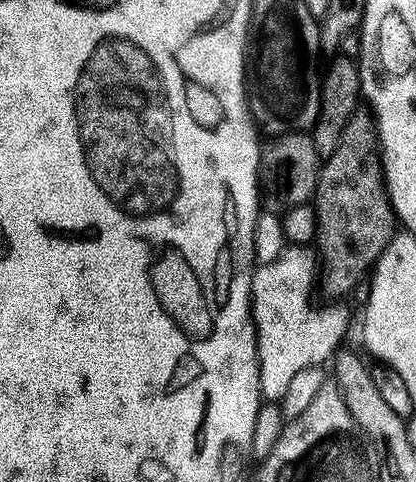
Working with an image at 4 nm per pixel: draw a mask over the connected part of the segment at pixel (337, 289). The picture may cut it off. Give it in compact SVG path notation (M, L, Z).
M354 113L346 122L329 159L320 163L311 199L316 218L315 250L321 261L319 290L329 300L341 300L361 281L361 285L366 281L367 275L377 265L377 257L384 252L395 233L395 215L375 161L371 118L368 113L361 113Z

